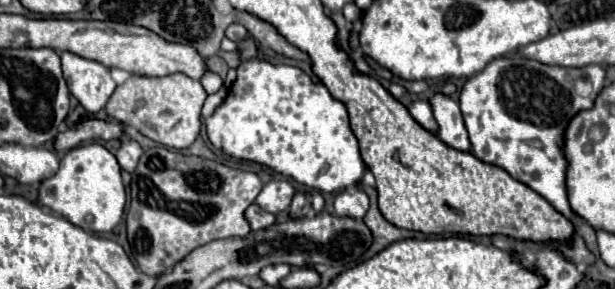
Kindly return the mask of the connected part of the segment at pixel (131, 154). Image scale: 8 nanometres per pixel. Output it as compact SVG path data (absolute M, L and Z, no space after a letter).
M128 140L128 142L124 142L122 146L120 146L120 150L118 150L118 154L116 154L116 158L118 158L118 164L120 164L120 168L124 168L126 172L134 172L134 168L136 168L136 164L138 164L138 160L140 160L140 156L142 156L142 146L136 142L136 140Z

